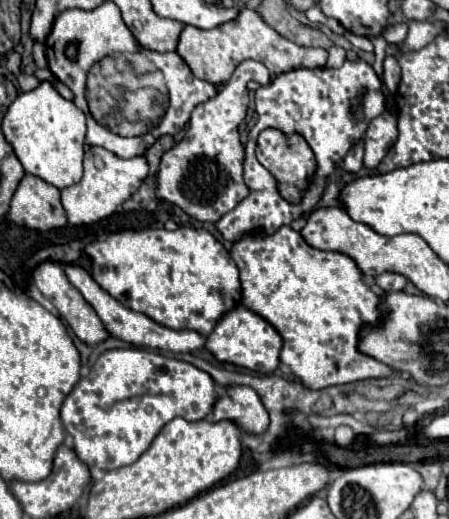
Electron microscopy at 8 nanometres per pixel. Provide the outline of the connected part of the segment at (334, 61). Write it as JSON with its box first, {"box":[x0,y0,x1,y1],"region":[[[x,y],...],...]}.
{"box":[327,45,345,67],"region":[[[331,45],[329,49],[329,59],[327,59],[327,67],[341,67],[345,61],[345,49]]]}

